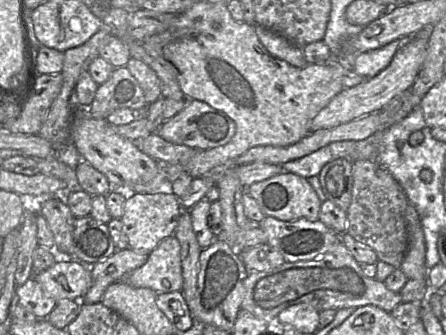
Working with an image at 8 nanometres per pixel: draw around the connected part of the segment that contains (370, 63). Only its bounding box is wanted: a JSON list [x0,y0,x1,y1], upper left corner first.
[346,39,408,79]

